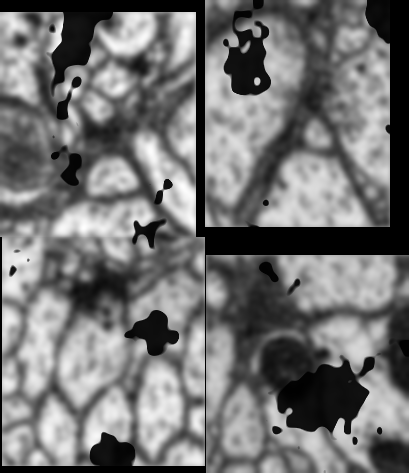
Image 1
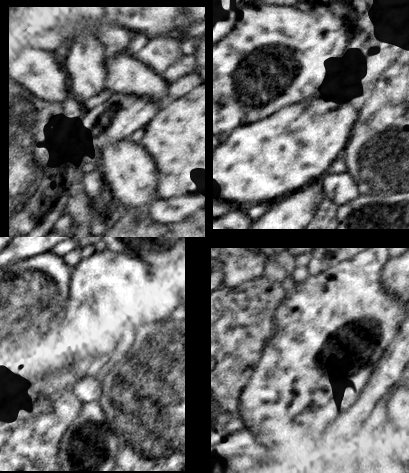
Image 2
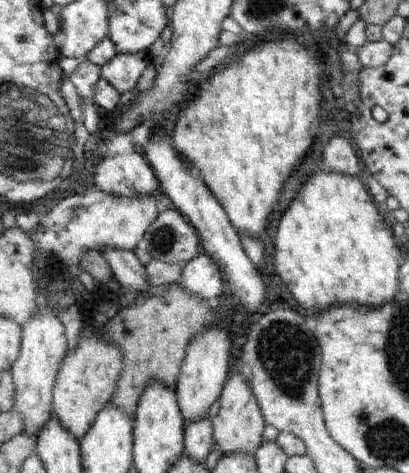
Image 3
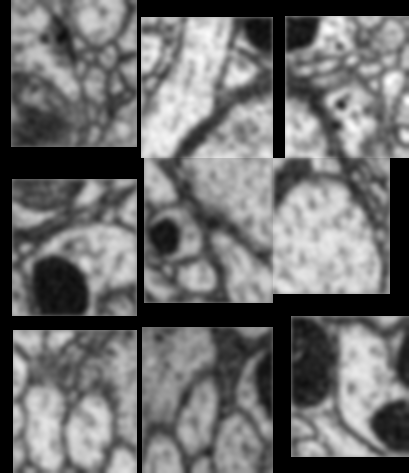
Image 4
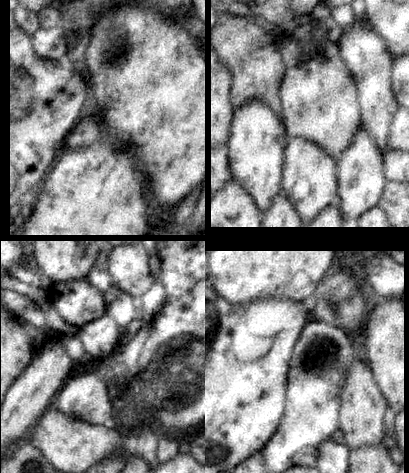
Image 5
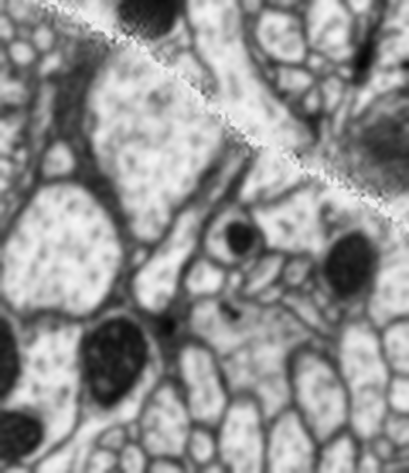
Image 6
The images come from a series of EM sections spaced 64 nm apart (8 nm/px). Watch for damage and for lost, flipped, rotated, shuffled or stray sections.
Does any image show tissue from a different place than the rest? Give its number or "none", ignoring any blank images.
2

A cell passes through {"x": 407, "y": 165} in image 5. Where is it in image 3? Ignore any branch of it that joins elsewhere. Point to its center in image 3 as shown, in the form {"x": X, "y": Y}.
{"x": 3, "y": 427}

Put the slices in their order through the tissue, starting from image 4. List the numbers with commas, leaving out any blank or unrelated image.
4, 6, 3, 1, 5

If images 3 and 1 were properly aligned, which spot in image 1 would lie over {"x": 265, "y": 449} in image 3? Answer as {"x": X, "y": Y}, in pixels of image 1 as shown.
{"x": 266, "y": 467}

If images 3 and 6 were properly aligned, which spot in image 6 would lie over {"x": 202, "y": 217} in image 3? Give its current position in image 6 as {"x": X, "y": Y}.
{"x": 197, "y": 211}

